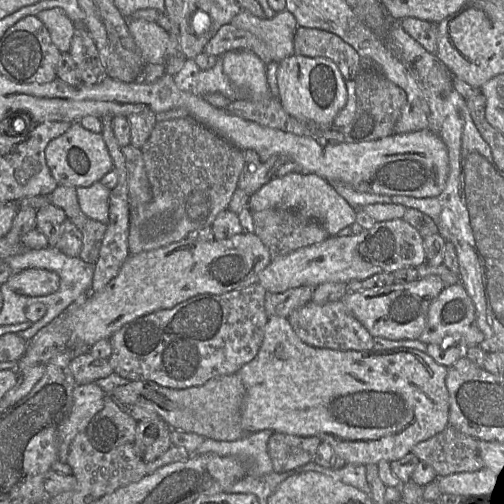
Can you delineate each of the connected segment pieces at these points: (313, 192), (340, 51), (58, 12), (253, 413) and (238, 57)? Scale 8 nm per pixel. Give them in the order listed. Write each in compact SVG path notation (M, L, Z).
M301 171L273 177L249 197L247 207L252 212L270 208L295 211L321 224L330 236L337 235L343 228L351 226L356 221L357 212L326 179Z
M298 26L294 35L294 53L331 59L346 81L355 80L362 70L358 52L336 34L322 29Z
M51 8L39 12L38 19L49 31L52 42L61 53L70 52L72 37L76 32L76 24L61 8Z
M271 316L257 355L236 372L245 387L241 426L249 434L269 429L300 437L316 436L330 444L346 464L392 462L449 425L447 373L447 367L410 347L363 351L313 347L297 336L287 318Z
M233 50L222 56L223 71L238 88L244 89L251 99L271 96L267 81L266 64L249 50Z

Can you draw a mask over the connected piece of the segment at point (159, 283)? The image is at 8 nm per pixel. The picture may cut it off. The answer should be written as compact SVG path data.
M241 233L225 240L215 239L212 241L203 241L200 239L190 240L188 238L185 238L167 246L163 246L150 251L144 251L139 254L129 255L122 264L118 274L112 280L110 280L103 289L98 292L90 293L89 295L87 295L86 300L70 316L70 329L72 331L72 334L71 338L68 341L68 348L71 348L72 345L74 345L74 342L84 342L89 346L93 346L99 340L110 339L116 331L118 331L127 323L130 323L139 317L142 317L158 310L173 308L177 304L188 300L194 296L205 293L223 294L235 289L244 288L253 283L257 283L259 273L271 262L271 260L272 258L268 248L263 244L263 242L255 233Z

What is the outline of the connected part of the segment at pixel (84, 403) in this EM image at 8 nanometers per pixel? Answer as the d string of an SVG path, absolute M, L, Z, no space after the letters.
M112 373L106 378L97 380L97 382L76 385L73 391L72 411L62 430L58 462L66 462L72 440L78 433L86 431L90 421L104 408L106 394L127 383L129 380Z

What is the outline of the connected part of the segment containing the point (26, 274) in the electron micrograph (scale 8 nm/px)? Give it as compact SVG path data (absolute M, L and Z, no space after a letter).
M39 268L15 271L6 284L16 293L30 297L55 293L60 286L57 273Z

